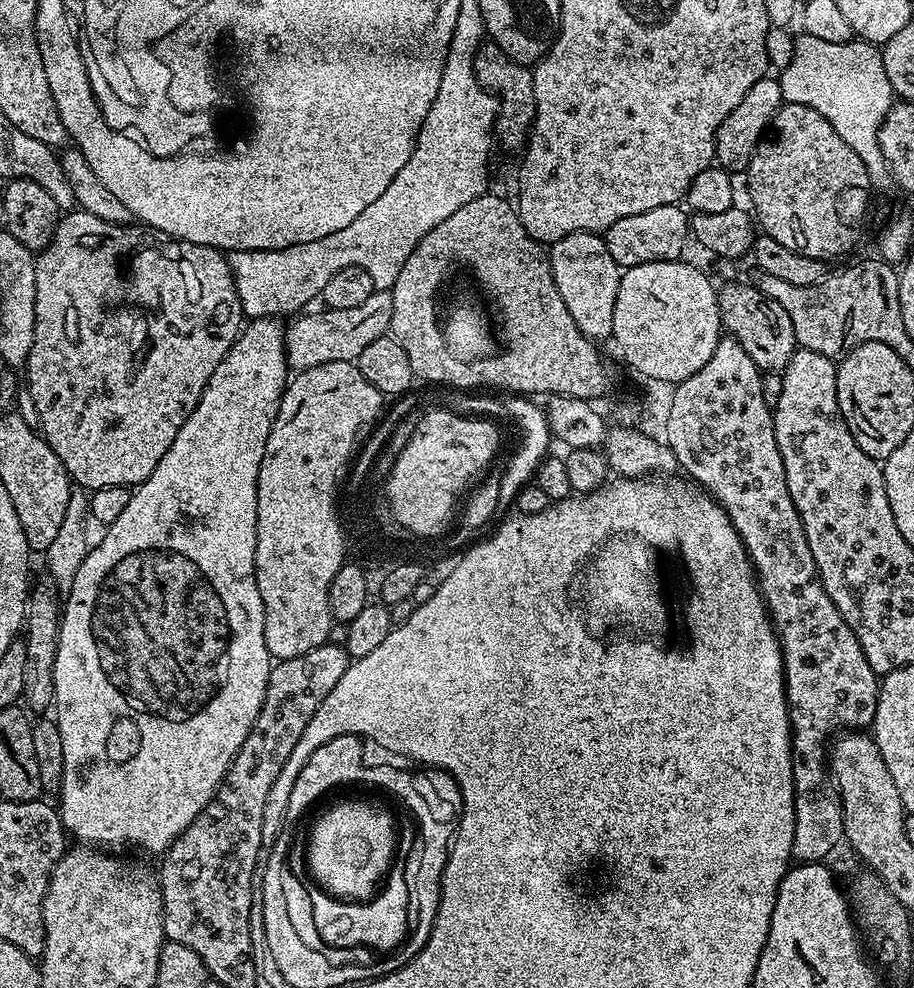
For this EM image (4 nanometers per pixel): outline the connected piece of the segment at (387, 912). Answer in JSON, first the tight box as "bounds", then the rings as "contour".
{"bounds":[308,879,410,954],"contour":[[[406,879],[383,881],[382,887],[376,892],[371,899],[363,902],[349,902],[340,899],[325,892],[323,889],[312,886],[308,892],[308,904],[312,907],[312,924],[316,927],[316,936],[325,944],[326,947],[332,948],[336,952],[354,953],[359,948],[365,948],[373,954],[387,954],[393,948],[397,948],[404,941],[408,934],[408,905],[410,903],[410,884]]]}

